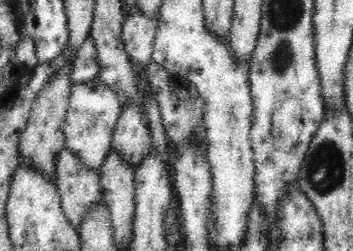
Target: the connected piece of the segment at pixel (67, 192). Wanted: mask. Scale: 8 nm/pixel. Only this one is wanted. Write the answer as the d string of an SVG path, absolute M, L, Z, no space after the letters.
M66 145L56 155L55 180L61 207L70 224L79 229L91 206L103 198L100 175L84 165Z

